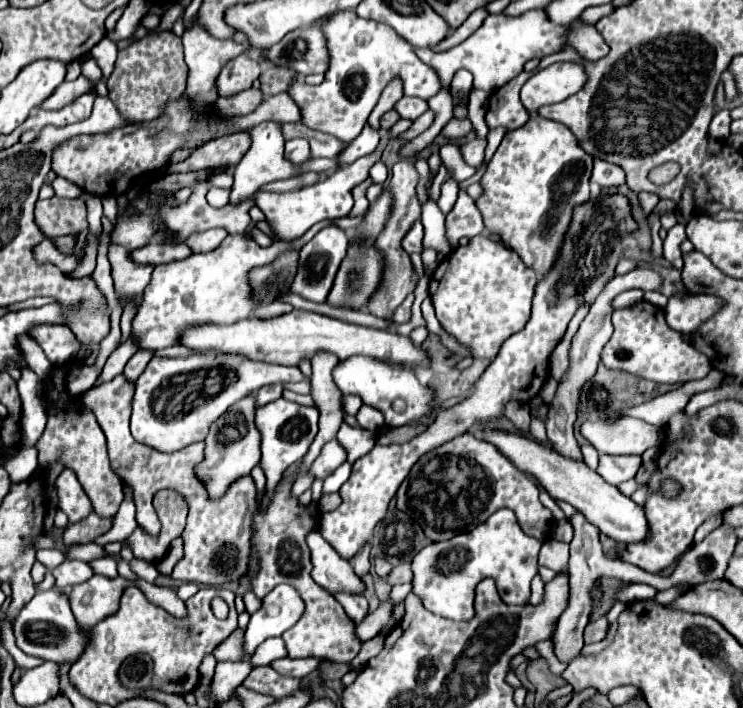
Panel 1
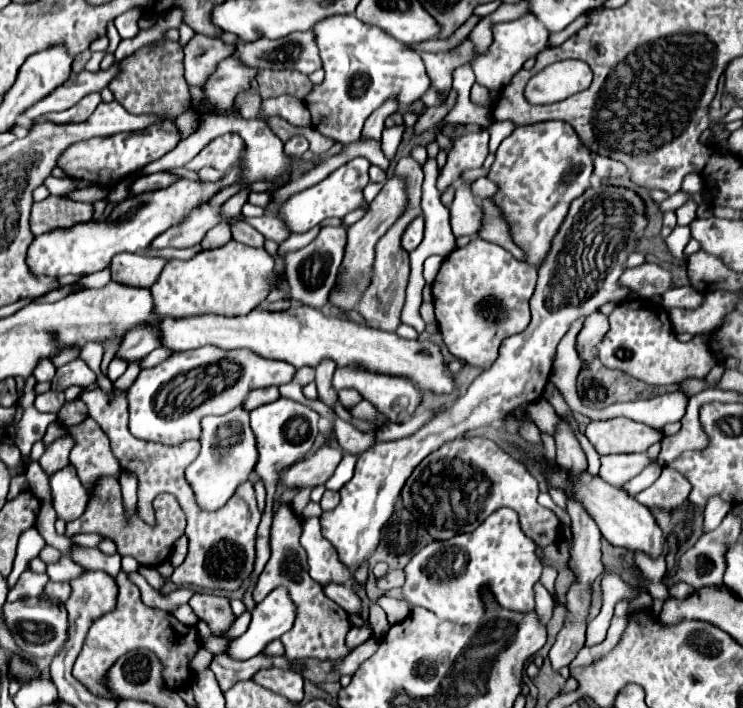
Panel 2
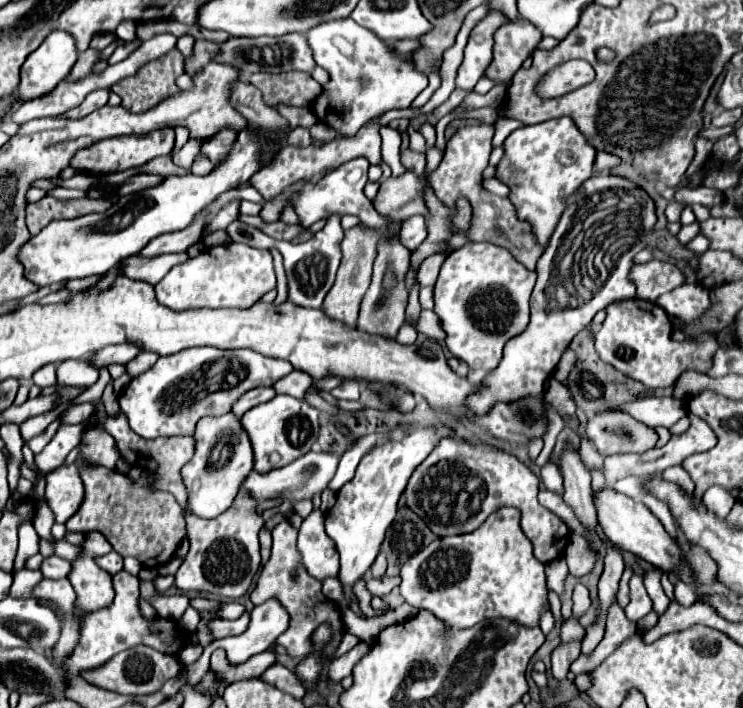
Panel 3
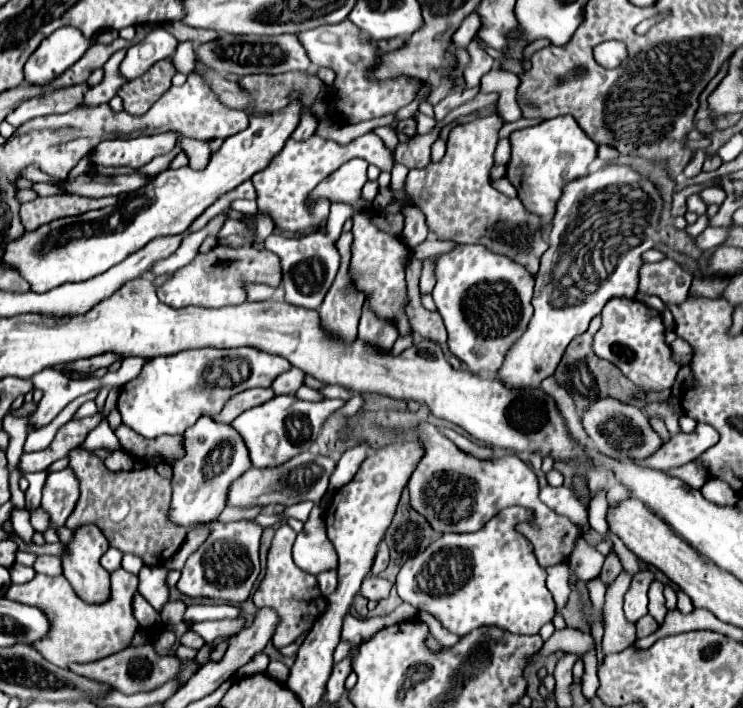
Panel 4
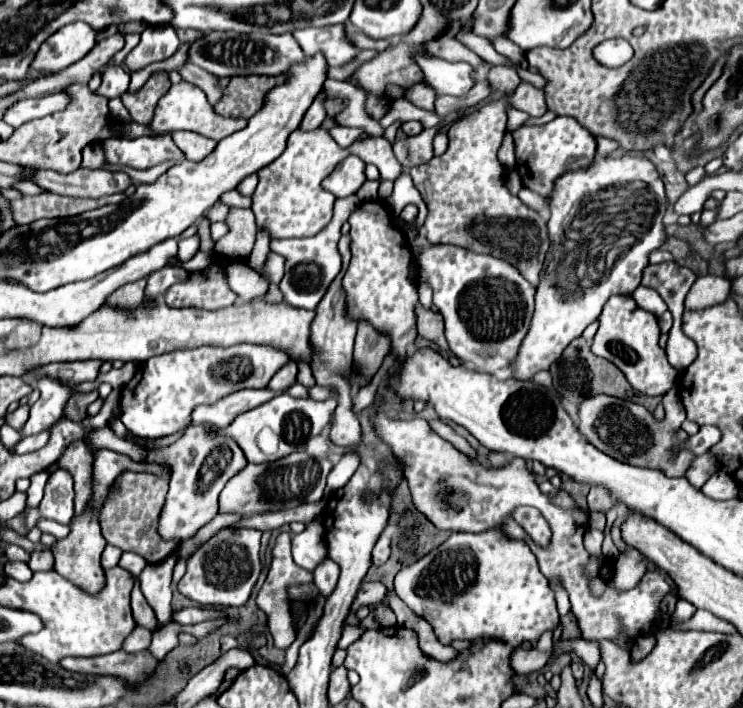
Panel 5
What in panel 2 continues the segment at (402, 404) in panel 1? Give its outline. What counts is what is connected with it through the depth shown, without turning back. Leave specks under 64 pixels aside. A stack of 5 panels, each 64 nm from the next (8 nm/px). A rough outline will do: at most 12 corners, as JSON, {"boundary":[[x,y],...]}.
{"boundary":[[360,366],[336,368],[334,388],[354,388],[390,422],[420,406],[404,376]]}

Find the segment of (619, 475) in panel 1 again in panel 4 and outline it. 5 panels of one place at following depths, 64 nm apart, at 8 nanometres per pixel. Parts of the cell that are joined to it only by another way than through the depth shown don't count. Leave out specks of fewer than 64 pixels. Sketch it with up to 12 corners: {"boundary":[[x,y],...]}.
{"boundary":[[710,424],[672,436],[656,454],[630,462],[670,470],[718,442]]}

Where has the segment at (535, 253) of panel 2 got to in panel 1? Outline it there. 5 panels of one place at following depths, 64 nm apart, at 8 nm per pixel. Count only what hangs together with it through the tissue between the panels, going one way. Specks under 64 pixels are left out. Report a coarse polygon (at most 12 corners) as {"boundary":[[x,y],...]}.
{"boundary":[[534,114],[504,134],[476,208],[538,278],[592,156]]}

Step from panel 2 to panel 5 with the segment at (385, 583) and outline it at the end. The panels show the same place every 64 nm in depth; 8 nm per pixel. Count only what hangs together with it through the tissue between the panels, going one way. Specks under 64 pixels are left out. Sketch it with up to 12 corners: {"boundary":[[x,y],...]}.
{"boundary":[[364,582],[352,610],[362,604],[372,606],[386,596],[382,582]]}

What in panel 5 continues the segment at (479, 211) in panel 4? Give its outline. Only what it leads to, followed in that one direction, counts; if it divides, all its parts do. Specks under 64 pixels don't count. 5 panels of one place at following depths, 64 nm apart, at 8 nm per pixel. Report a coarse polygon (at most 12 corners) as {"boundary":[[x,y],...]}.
{"boundary":[[506,98],[454,122],[410,176],[429,242],[538,286],[544,218],[504,186]]}

